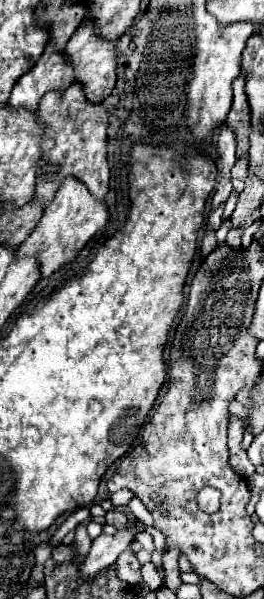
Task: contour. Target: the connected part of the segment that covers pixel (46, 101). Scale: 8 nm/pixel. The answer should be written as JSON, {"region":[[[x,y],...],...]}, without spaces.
{"region":[[[71,83],[65,91],[49,91],[39,103],[39,121],[47,125],[47,135],[55,139],[55,147],[49,149],[39,161],[35,195],[45,199],[45,205],[55,197],[61,181],[67,175],[77,177],[87,185],[91,195],[103,199],[109,191],[109,163],[107,163],[107,125],[109,111],[103,103],[91,103],[85,97],[81,83]]]}

